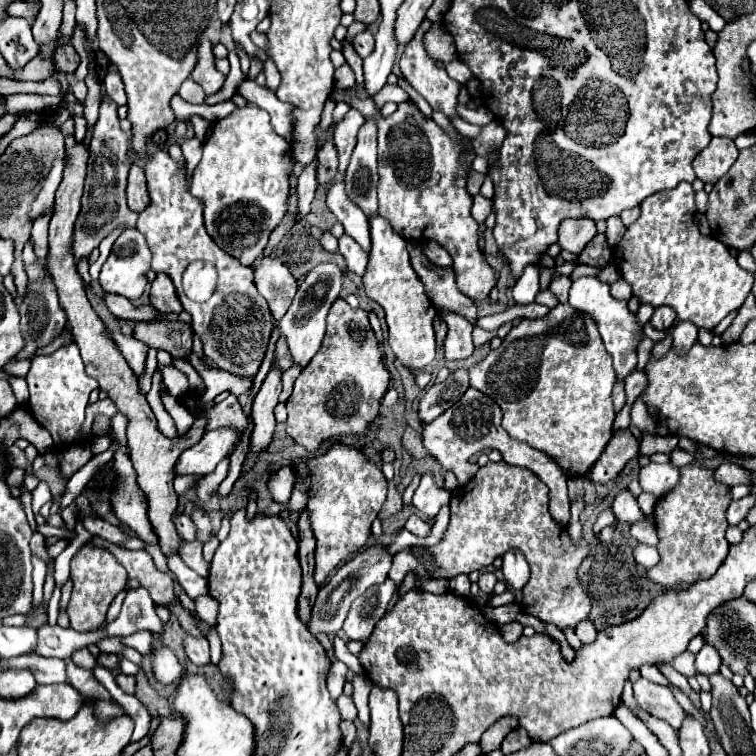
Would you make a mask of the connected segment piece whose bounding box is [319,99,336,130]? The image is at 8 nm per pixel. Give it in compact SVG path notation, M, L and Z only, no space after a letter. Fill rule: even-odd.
M331 99L326 101L324 110L322 112L321 121L319 123L322 130L326 130L330 127L333 122L332 114L335 108L336 103L334 103Z

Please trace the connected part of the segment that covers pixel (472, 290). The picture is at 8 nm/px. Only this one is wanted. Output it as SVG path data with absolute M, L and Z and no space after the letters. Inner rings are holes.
M408 100L398 104L398 110L390 118L378 118L378 214L390 220L394 232L398 232L408 242L434 240L454 260L454 274L458 276L456 284L462 294L472 300L488 298L494 288L494 270L486 262L484 252L478 246L478 222L472 218L472 196L466 190L468 166L460 160L464 146L458 138L450 138L432 118L426 118L416 106Z

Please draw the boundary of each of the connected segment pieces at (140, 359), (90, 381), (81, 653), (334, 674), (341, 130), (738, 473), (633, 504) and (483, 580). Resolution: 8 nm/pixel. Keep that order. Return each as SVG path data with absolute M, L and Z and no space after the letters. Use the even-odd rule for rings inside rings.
M120 328L106 330L106 334L108 334L108 338L112 338L112 342L116 344L116 348L122 352L124 360L134 370L134 374L140 376L144 372L144 360L146 360L148 346L144 346L144 342L140 342L140 340L132 338L132 336L124 336L120 332Z
M72 342L68 346L58 348L50 356L34 356L30 360L30 370L26 374L30 398L28 410L42 424L54 440L54 450L62 452L70 444L74 444L80 436L84 424L84 410L88 406L88 396L92 390L98 388L98 382L84 372L84 364L78 352L78 346Z
M88 648L76 650L76 652L70 656L70 660L72 660L76 666L86 668L86 670L92 670L92 668L96 666L96 658L94 658L94 656L88 652Z
M334 662L330 668L330 680L328 680L328 690L332 694L332 698L338 698L342 694L344 682L346 682L346 674L348 674L348 666L342 662Z
M350 110L332 130L332 140L336 144L336 150L338 150L338 172L346 172L346 166L350 162L350 154L356 146L356 134L358 134L358 128L366 122L366 118L358 112L358 110Z
M724 462L716 468L716 480L724 482L728 486L736 486L736 484L752 484L748 480L748 470L742 466L736 466L732 462Z
M622 490L622 492L618 492L618 494L614 496L612 510L616 512L618 522L632 524L632 522L644 518L644 514L642 514L642 510L638 508L638 502L636 502L636 498L632 496L630 490Z
M484 572L484 574L480 574L478 586L480 586L480 590L482 590L484 594L492 594L494 584L496 584L496 576L494 576L492 572Z

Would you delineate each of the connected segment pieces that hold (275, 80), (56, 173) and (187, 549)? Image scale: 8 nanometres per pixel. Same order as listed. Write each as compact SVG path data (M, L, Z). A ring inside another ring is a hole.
M266 60L266 66L264 66L264 74L266 74L266 86L274 92L280 84L280 74L276 70L276 66L272 66L272 62Z
M58 158L58 160L54 160L50 174L46 176L46 180L44 180L44 184L42 184L34 204L32 204L30 220L36 220L36 218L40 218L40 216L44 216L46 212L52 210L52 206L54 206L54 192L56 192L58 184L60 184L60 178L62 178L62 160Z
M192 540L192 542L182 542L180 544L180 550L178 550L180 558L184 560L186 566L190 566L194 572L198 572L200 576L208 576L208 564L204 562L202 558L202 542L198 540Z

